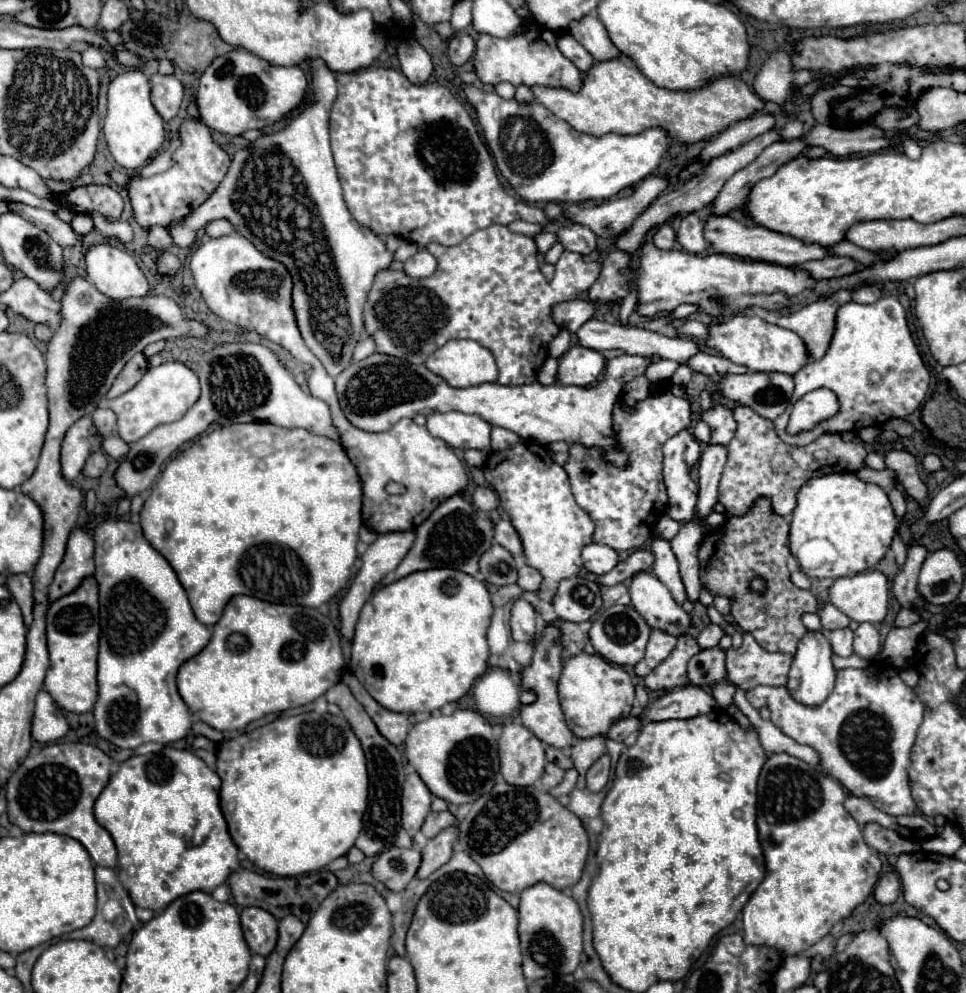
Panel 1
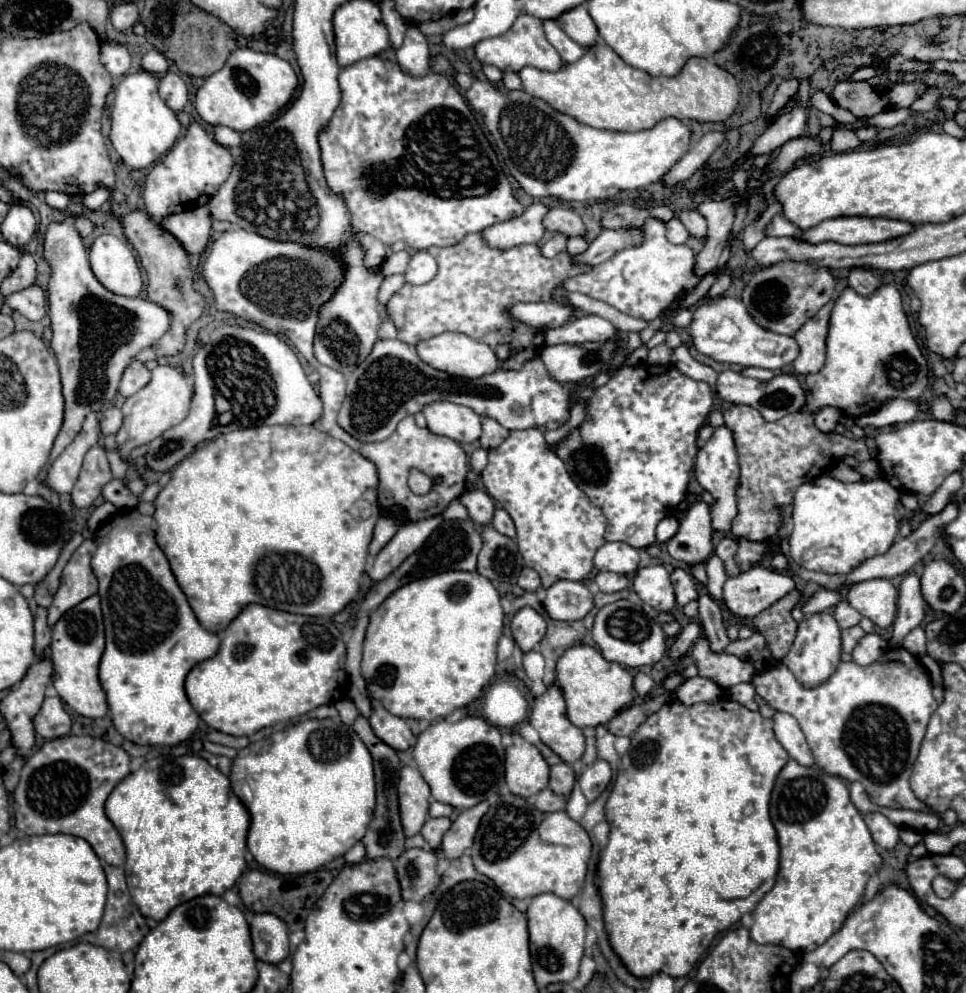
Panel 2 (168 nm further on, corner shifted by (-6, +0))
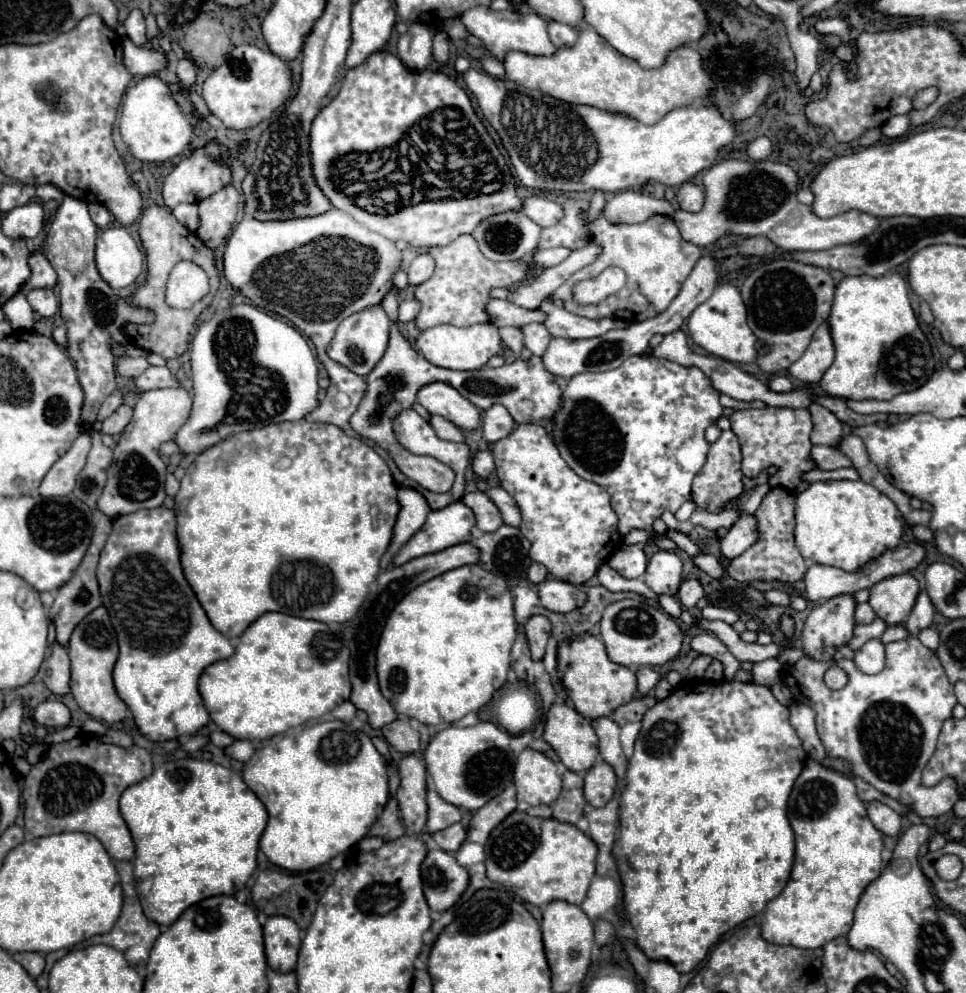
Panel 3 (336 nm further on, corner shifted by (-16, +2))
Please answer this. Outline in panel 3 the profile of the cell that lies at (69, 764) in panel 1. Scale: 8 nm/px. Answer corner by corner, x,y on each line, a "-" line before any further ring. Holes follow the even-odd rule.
74,737
56,747
52,743
46,757
32,765
32,771
26,777
26,795
22,791
24,827
34,837
72,831
92,833
112,859
132,861
134,843
120,815
118,799
126,787
142,781
150,773
152,757
138,745
132,745
126,751
124,747
88,737

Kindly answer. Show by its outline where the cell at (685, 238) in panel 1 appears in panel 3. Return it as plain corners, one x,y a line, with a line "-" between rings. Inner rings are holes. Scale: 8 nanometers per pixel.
686,181
684,185
680,185
678,193
676,193
676,203
680,209
684,211
690,211
690,213
696,213
702,209
702,203
704,203
704,191
692,183
692,181

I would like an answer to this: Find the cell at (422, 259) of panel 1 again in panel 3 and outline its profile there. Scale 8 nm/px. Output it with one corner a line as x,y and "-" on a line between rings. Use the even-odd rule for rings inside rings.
420,253
412,259
410,267
408,267
408,285
416,287
424,281
428,281
434,273
434,259
428,253

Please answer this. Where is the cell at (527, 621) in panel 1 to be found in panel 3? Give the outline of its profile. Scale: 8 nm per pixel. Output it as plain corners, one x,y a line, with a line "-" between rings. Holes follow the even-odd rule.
534,615
526,621
526,637
528,637
528,645
530,645
534,661
540,661
544,657
550,629
552,629
550,621
542,615

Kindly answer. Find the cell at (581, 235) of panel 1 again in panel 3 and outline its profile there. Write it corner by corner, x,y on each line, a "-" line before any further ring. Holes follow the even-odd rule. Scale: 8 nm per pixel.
532,195
532,197
526,197
522,201
522,209
520,209
526,217
530,217
532,221
536,221
540,227
550,227
554,223
558,223
564,215
560,203
556,201
550,201
546,197
540,197
540,195

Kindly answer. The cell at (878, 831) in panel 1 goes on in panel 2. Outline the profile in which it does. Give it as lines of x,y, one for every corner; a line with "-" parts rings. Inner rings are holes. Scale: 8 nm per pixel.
868,813
864,815
866,827
872,833
872,839
876,845
884,847
884,849
894,849
896,843
900,841
900,829
890,823
882,813

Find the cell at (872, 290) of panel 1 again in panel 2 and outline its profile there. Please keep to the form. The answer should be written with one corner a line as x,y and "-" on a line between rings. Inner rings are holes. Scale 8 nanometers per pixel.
856,267
856,269
850,269
848,285
854,291
858,291
858,295
872,295
880,287
880,281
876,279
876,275
870,269

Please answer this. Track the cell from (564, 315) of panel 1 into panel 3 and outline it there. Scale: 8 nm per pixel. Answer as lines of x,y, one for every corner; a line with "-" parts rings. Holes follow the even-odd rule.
490,299
486,305
486,313
490,315
490,321
496,327
506,327
506,325
522,327
532,321
538,321
538,323
544,321
544,313
540,309
528,311
528,309
522,309
514,303
506,301
506,299

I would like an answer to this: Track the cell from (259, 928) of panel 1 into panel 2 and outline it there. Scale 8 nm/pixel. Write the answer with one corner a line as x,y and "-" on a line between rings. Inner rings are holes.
272,913
254,915
254,919
250,921
250,933
254,943
254,955
260,961
278,965
290,955
288,925
280,917

